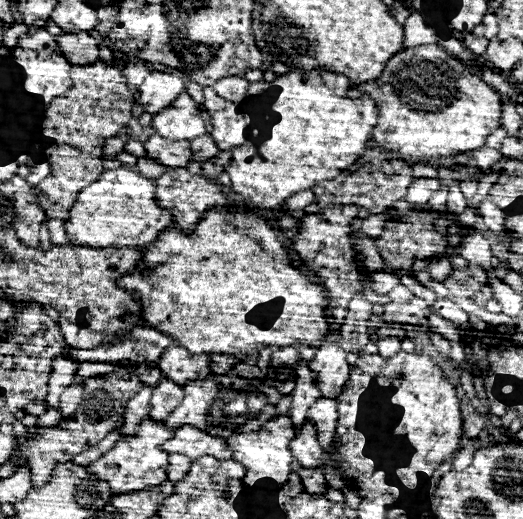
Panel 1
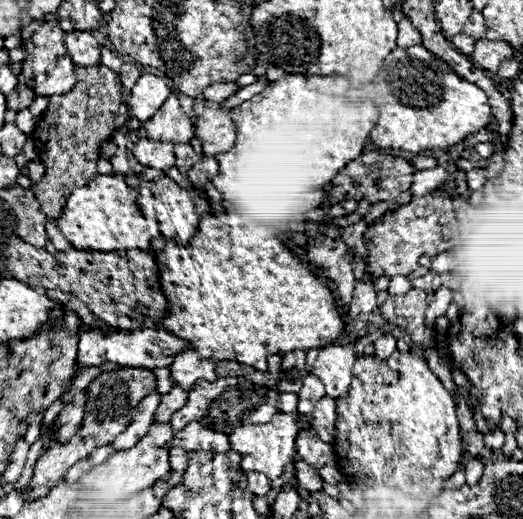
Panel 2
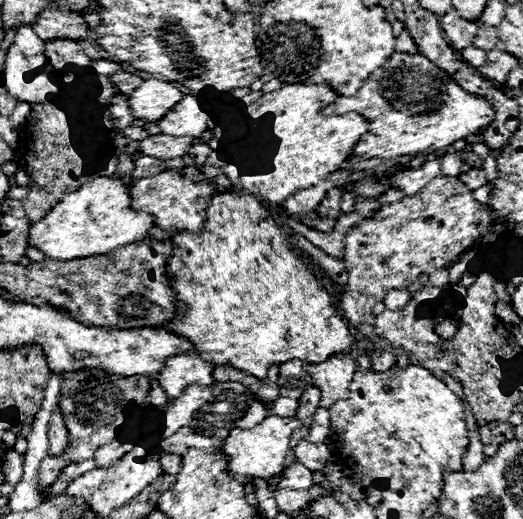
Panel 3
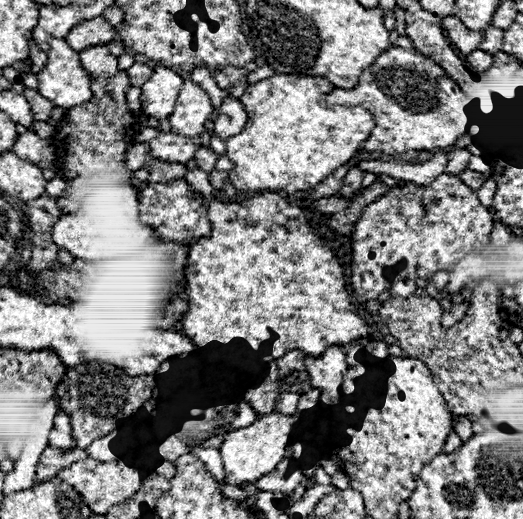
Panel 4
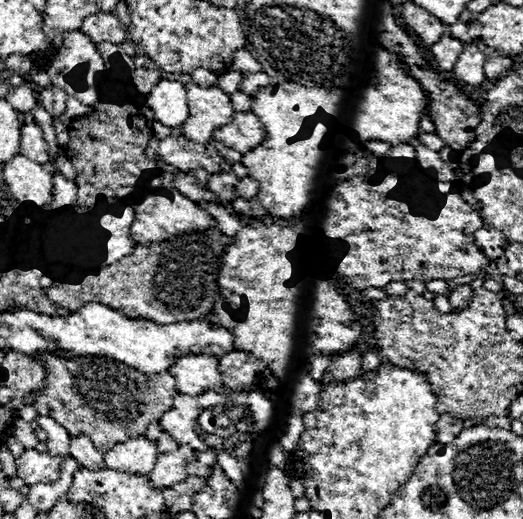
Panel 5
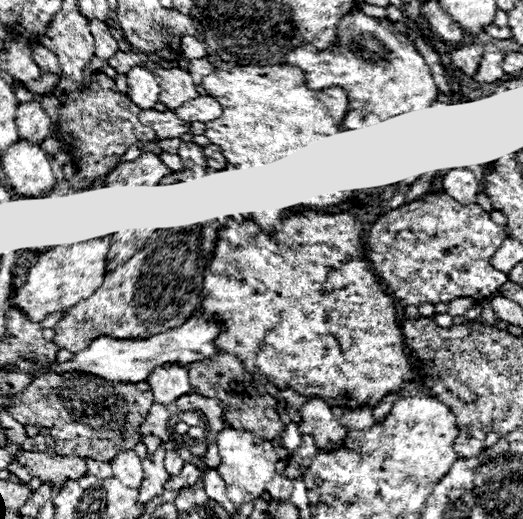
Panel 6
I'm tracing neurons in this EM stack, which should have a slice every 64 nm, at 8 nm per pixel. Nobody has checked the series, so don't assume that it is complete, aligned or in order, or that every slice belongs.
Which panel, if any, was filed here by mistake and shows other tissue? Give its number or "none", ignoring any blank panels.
none

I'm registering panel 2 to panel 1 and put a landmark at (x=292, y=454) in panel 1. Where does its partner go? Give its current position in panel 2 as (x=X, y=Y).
(x=296, y=445)

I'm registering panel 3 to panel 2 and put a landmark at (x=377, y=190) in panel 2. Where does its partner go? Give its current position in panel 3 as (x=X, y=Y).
(x=361, y=197)

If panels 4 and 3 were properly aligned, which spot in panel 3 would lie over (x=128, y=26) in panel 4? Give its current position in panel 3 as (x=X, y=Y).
(x=110, y=32)

